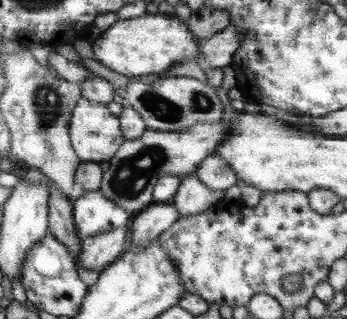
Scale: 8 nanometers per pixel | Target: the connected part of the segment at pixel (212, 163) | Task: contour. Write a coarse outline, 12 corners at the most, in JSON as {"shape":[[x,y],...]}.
{"shape":[[213,153],[194,174],[210,191],[238,182],[232,168]]}

